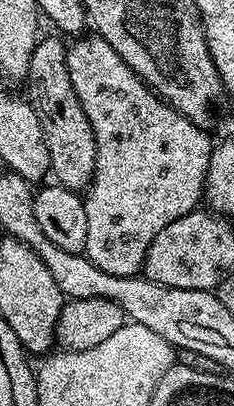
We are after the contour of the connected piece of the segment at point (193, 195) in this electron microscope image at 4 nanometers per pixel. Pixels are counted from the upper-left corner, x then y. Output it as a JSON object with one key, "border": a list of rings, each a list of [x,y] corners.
{"border":[[[78,37],[68,43],[65,55],[75,96],[91,120],[97,141],[99,172],[85,198],[87,244],[83,253],[111,276],[137,276],[151,240],[171,220],[198,209],[215,142],[210,131],[191,124],[187,116],[163,101],[107,40]]]}

